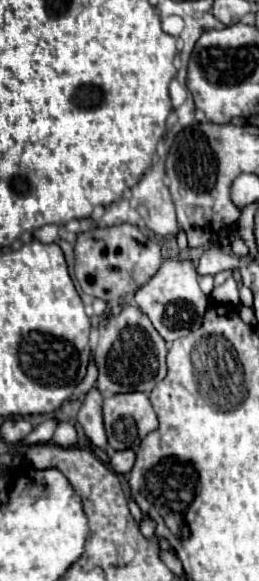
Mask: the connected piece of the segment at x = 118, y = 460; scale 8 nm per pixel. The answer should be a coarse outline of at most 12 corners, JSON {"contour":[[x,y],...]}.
{"contour":[[132,449],[114,451],[110,467],[126,475],[134,467]]}

